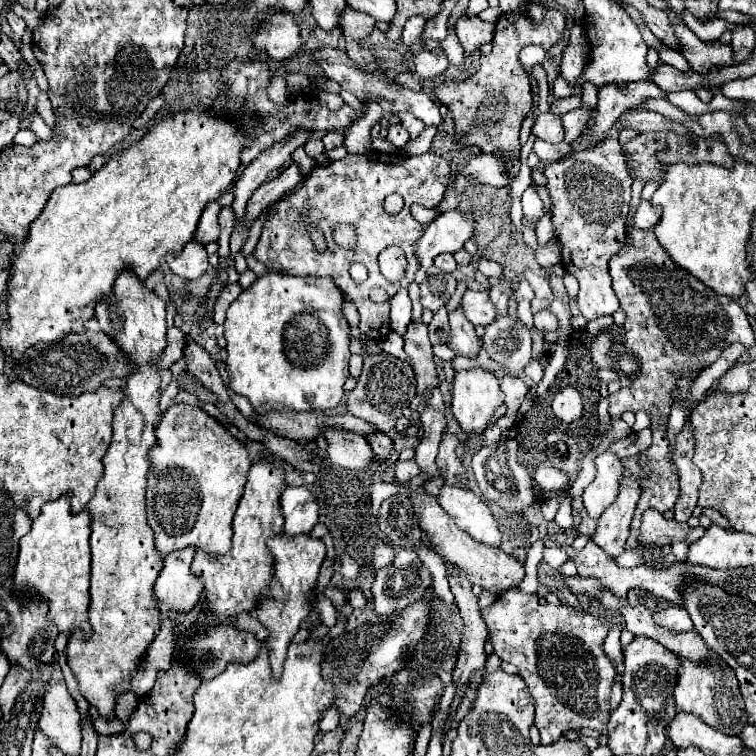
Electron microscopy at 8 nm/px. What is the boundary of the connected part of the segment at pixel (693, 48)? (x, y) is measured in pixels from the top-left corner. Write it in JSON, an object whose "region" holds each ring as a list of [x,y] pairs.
{"region":[[[669,11],[669,17],[673,21],[673,29],[681,41],[683,57],[691,63],[693,71],[701,73],[701,77],[714,66],[729,66],[733,64],[733,51],[729,45],[721,45],[717,41],[705,43],[701,41],[693,31],[689,31],[687,25],[679,23],[675,13]]]}

